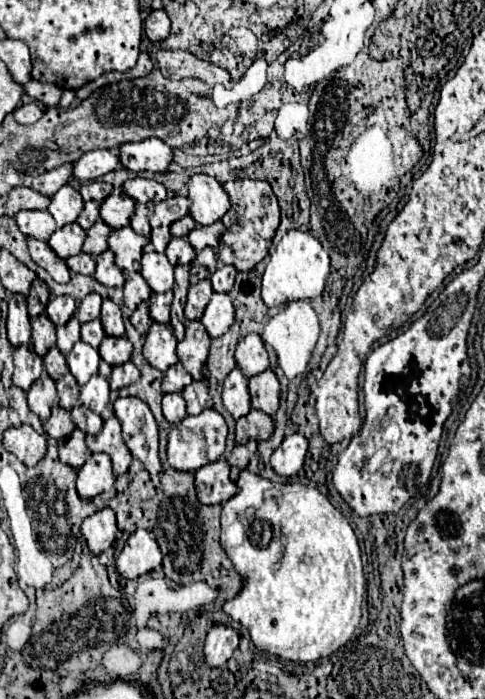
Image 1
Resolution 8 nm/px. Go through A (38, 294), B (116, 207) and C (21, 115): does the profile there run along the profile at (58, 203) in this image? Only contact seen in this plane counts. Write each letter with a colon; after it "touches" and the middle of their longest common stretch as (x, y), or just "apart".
A: apart
B: apart
C: apart

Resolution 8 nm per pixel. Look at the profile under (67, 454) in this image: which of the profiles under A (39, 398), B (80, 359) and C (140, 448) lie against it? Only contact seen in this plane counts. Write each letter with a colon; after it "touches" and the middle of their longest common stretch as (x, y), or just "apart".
A: apart
B: apart
C: apart

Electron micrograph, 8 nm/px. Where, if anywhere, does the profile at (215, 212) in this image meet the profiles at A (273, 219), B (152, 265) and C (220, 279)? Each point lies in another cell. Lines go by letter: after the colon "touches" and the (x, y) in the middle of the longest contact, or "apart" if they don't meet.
A: touches (229, 200)
B: apart
C: apart

